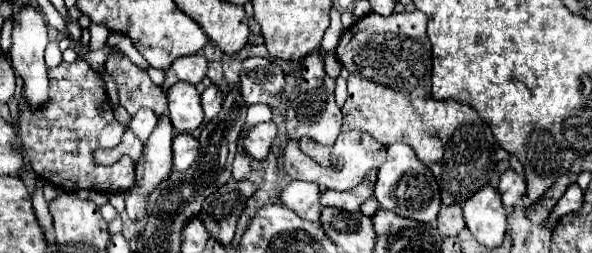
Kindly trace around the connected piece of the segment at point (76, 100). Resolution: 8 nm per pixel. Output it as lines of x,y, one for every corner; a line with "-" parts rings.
76,58
70,64
62,62
60,66
50,68
50,98
46,106
42,110
30,110
20,98
18,108
18,136
36,176
70,192
98,190
114,194
128,192
136,186
136,168
130,156
122,156
112,166
98,166
92,158
96,148
118,146
126,126
116,120
104,82
90,62

